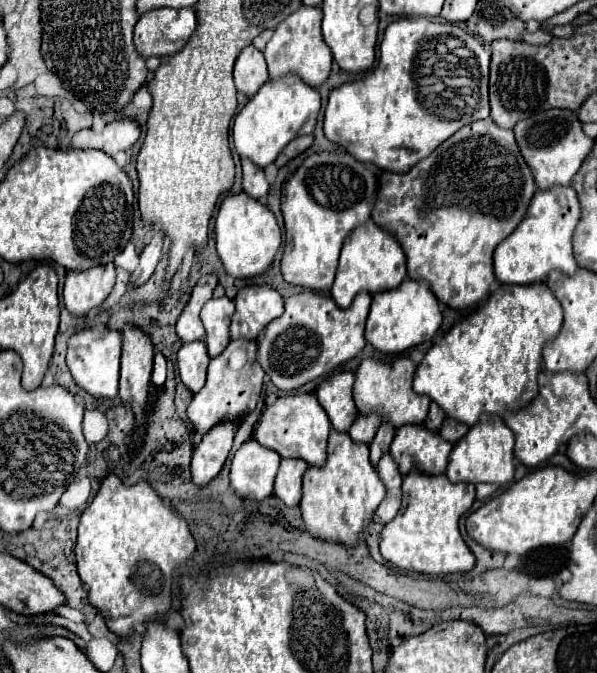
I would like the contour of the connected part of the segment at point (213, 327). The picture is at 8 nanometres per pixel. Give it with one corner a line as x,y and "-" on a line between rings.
229,297
209,299
201,311
201,321
205,325
207,349
209,357
217,357
229,345
229,325
235,313
235,303

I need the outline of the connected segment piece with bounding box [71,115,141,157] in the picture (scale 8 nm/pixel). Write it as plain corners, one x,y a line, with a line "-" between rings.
119,117
107,123
99,133
93,129
81,129
73,137
73,147
77,149
103,149
107,155
117,155
117,151
127,151
139,139
141,129
133,117

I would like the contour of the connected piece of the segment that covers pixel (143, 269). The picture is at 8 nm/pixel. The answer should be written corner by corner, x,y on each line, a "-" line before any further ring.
155,231
149,245
145,245
145,249
139,255
139,267
131,275
131,285
139,287
153,275
153,271
155,271
159,259
161,259
161,253
163,253
163,241
165,241
165,233

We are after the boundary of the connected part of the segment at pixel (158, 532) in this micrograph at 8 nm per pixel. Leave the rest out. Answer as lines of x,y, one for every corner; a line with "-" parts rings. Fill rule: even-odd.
111,473
101,479
99,493
81,515
75,559
91,605
101,611
107,627
113,633
127,637
135,629
135,625
141,625
145,619
163,619
163,613
167,613
171,607
173,571
177,569
177,565
185,563
193,555
193,551
195,539
191,537
189,525
179,511
167,507
147,481
123,485
123,481

